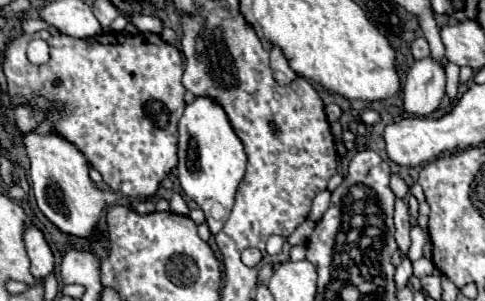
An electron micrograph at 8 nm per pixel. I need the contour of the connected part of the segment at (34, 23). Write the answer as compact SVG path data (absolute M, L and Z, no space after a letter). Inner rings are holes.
M23 19L21 21L21 29L25 31L25 33L35 33L35 31L41 31L41 29L47 29L47 31L51 31L51 33L57 33L57 29L53 29L51 25L47 25L45 21L41 21L41 19Z

